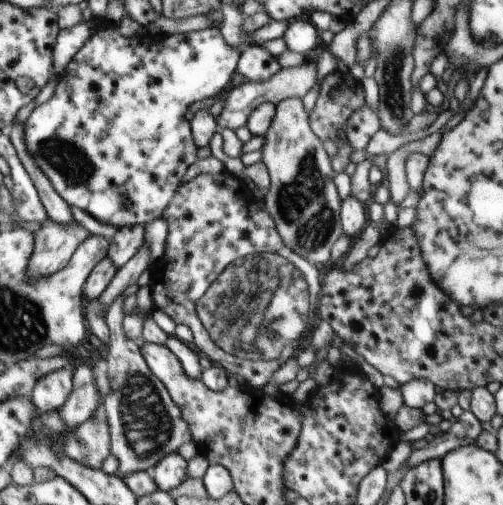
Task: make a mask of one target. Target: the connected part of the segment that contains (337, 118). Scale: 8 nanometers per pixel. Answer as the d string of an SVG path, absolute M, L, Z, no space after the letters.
M349 70L333 71L319 81L318 98L314 108L310 112L309 118L311 120L312 130L316 133L316 136L319 136L321 141L332 140L338 147L338 152L336 152L335 157L331 159L331 165L340 179L343 178L344 169L348 166L350 154L352 154L354 149L348 141L338 137L338 132L340 132L342 126L344 126L345 122L350 118L350 115L364 104L362 83L354 79Z

